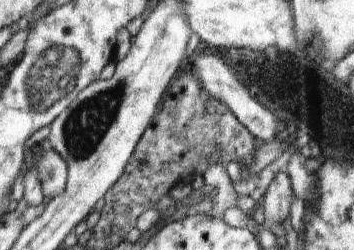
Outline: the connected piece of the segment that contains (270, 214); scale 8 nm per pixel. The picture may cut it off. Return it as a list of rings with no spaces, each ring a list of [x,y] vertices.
[[[278,172],[262,197],[264,221],[259,226],[265,226],[271,230],[273,223],[282,224],[284,219],[289,219],[289,207],[293,193],[289,176]]]

